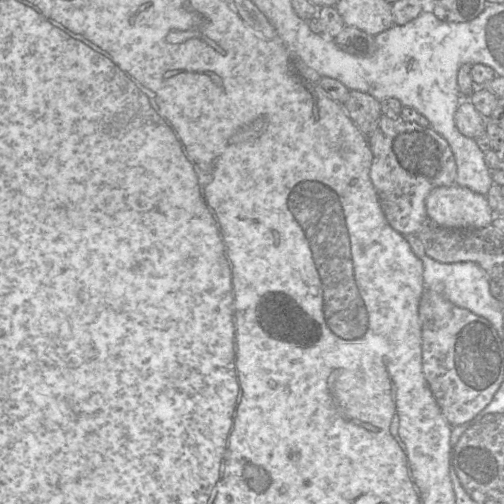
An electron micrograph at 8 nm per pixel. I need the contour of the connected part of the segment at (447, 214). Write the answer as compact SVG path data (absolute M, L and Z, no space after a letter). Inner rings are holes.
M457 184L434 188L425 207L430 221L444 228L484 228L495 217L486 196Z

